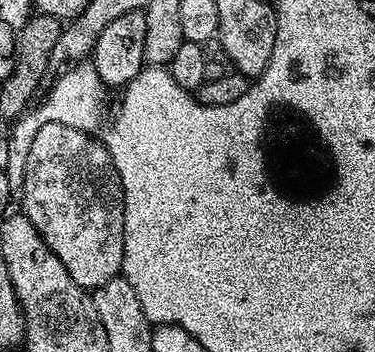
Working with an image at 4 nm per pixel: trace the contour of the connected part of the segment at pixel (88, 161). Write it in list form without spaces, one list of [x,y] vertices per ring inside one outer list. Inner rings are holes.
[[[62,122],[43,124],[38,134],[34,134],[34,142],[30,142],[30,154],[26,154],[24,163],[24,180],[18,192],[24,195],[22,215],[33,223],[46,246],[58,256],[59,262],[62,262],[78,286],[95,290],[121,275],[124,257],[124,191],[108,147],[95,135]]]

